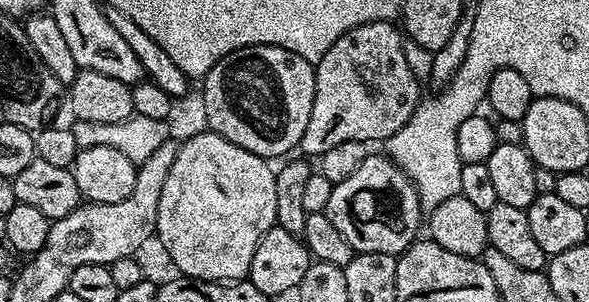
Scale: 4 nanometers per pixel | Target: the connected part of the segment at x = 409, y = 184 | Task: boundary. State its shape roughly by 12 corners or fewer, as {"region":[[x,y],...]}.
{"region":[[367,154],[324,213],[360,251],[398,257],[424,227],[414,183]]}

